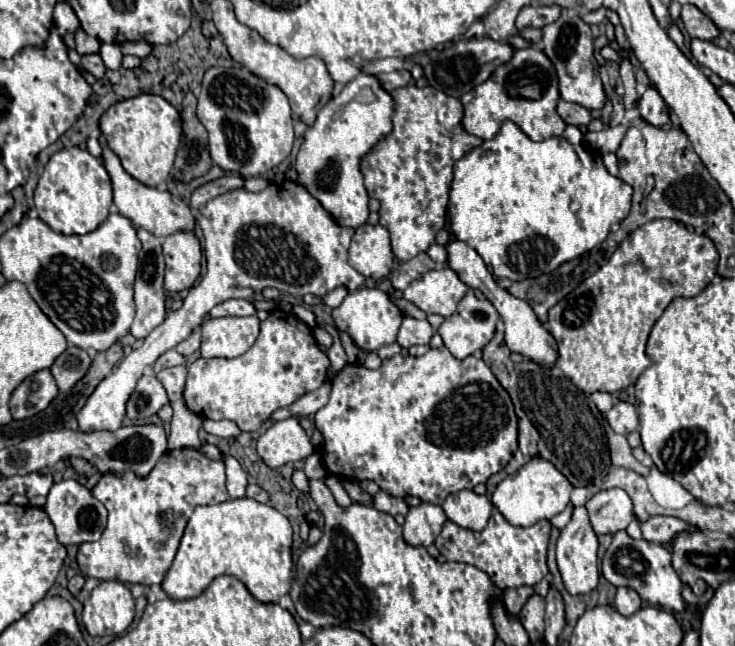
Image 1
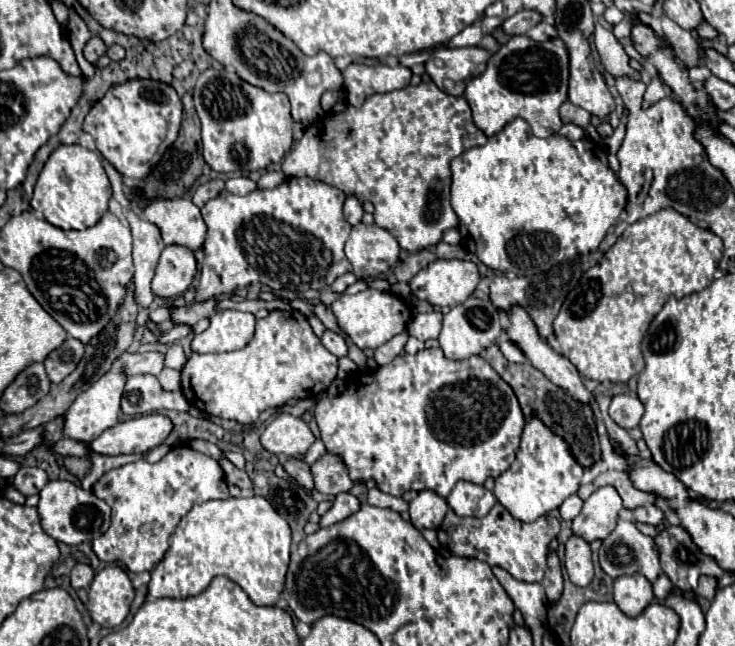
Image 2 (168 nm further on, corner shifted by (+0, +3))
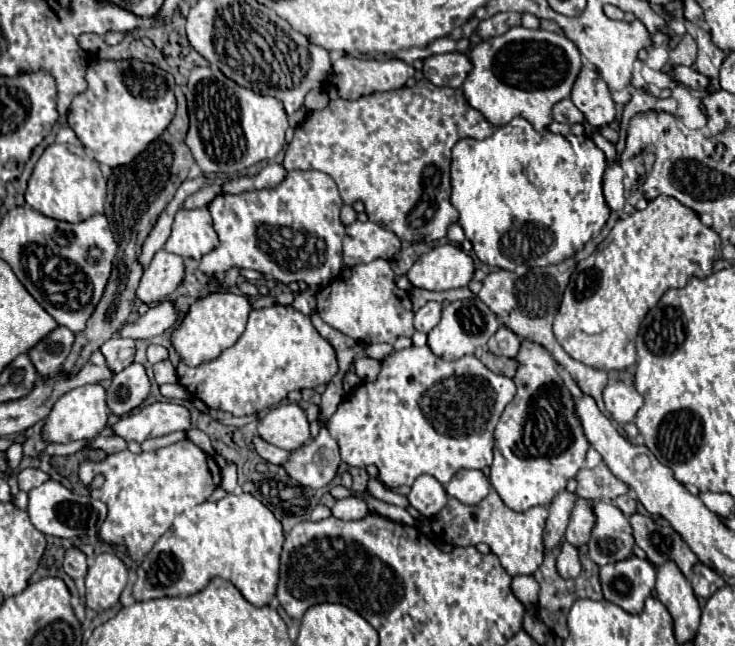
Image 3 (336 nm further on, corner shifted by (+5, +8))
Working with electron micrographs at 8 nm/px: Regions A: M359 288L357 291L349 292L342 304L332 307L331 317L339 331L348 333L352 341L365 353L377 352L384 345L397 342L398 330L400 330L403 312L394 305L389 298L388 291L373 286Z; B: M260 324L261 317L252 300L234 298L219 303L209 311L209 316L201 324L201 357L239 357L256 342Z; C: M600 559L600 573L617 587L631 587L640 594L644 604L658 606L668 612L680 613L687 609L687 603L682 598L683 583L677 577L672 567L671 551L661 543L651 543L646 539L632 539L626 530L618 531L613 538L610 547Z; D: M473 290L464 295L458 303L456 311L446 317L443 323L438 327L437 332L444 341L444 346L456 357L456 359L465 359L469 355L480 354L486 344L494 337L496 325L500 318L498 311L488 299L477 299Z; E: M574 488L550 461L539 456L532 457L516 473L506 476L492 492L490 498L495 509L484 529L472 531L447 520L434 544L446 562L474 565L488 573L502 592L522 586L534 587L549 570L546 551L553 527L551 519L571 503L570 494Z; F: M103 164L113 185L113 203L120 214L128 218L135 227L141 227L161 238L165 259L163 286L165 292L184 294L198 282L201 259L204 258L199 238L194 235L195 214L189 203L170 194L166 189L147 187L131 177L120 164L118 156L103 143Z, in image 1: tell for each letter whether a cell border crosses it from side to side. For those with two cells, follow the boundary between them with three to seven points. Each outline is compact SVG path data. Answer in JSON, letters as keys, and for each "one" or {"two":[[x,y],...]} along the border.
{"A":"one","B":{"two":[[258,315],[233,315],[208,317]]},"C":"one","D":"one","E":{"two":[[495,509],[511,524],[516,526],[529,526],[538,520],[550,520]]},"F":{"two":[[192,232],[172,232],[162,239]]}}

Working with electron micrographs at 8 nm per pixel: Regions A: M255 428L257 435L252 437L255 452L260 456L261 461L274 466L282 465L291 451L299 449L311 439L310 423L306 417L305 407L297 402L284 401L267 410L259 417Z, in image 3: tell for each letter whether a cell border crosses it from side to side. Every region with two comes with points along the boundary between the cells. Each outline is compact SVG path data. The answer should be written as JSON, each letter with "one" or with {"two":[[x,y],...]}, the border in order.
{"A":{"two":[[257,435],[276,446],[290,451]]}}

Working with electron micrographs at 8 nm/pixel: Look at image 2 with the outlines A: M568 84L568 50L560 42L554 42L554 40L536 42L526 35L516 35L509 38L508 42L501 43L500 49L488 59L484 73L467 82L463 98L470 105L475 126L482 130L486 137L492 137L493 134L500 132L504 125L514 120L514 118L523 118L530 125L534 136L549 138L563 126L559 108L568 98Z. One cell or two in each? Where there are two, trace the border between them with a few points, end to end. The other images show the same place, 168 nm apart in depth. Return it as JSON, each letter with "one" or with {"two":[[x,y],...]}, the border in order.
{"A":"one"}

